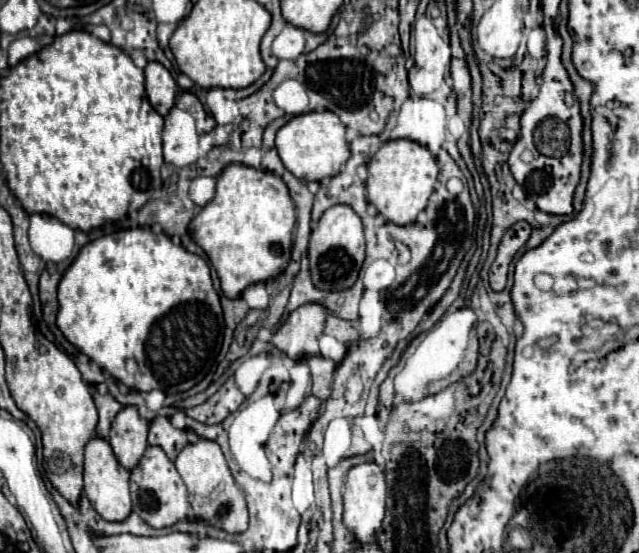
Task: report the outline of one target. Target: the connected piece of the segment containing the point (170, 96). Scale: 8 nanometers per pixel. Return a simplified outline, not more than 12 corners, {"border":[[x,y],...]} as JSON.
{"border":[[159,62],[145,68],[151,106],[165,116],[177,94],[177,84]]}

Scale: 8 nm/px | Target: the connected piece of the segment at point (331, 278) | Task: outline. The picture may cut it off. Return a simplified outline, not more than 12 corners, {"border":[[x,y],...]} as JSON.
{"border":[[329,208],[309,240],[315,288],[349,290],[365,260],[361,218]]}

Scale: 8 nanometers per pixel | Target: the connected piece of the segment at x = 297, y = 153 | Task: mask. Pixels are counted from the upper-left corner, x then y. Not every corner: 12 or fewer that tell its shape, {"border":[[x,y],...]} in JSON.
{"border":[[333,112],[295,116],[277,132],[293,176],[321,182],[349,160]]}

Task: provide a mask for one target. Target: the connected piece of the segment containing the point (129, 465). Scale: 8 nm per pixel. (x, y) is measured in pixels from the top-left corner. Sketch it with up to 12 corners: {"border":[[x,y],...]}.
{"border":[[123,408],[109,444],[125,470],[147,448],[147,422]]}

